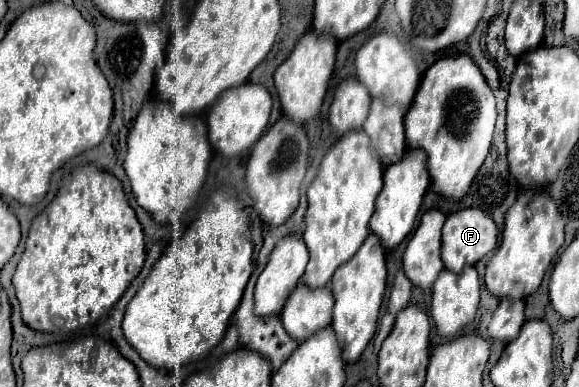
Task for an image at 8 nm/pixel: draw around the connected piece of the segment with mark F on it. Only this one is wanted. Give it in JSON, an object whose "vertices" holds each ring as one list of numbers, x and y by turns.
{"vertices":[[469,207,469,209,461,209,457,213,451,213,447,217,447,221,443,225,443,247,441,247,441,259,445,263,445,269,449,269,453,273,461,273,461,269,465,265,475,265,495,247,497,247,497,227,487,211]]}

